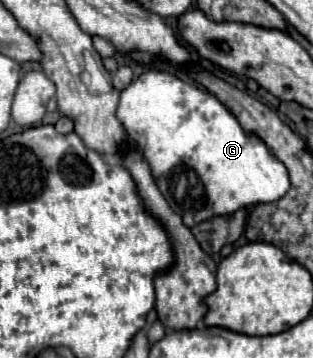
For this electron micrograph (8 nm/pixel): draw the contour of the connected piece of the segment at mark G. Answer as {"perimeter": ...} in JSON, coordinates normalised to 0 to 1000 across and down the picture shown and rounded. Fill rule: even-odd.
{"perimeter":[[[470,193],[387,254],[374,332],[399,349],[412,383],[444,405],[482,461],[508,534],[540,578],[578,601],[597,634],[661,617],[687,601],[738,601],[770,578],[866,567],[898,556],[923,528],[923,489],[911,461],[853,416],[834,383],[789,372],[757,327],[668,254],[578,221],[559,204],[514,193]]]}

